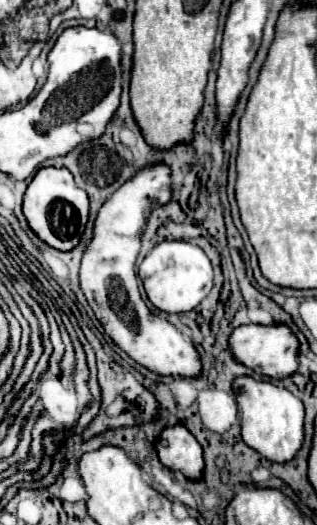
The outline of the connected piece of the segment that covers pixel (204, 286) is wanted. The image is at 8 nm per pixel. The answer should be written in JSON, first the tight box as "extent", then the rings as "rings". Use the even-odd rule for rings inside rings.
{"extent":[139,242,213,312],"rings":[[[161,242],[157,244],[141,262],[139,266],[139,278],[143,282],[143,288],[147,292],[147,298],[157,310],[163,312],[187,312],[193,310],[211,290],[213,286],[213,268],[209,258],[199,246],[193,246],[189,242]]]}

